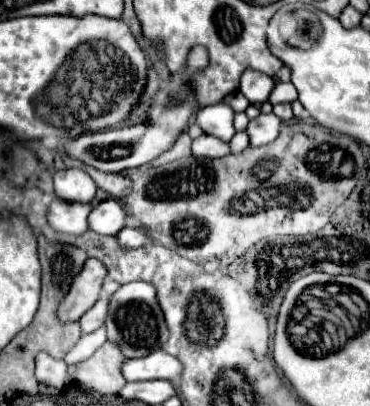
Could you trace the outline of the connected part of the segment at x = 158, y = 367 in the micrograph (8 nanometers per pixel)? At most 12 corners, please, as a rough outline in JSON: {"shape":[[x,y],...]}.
{"shape":[[158,349],[144,359],[122,365],[127,383],[146,383],[144,389],[166,389],[176,383],[182,363]]}

